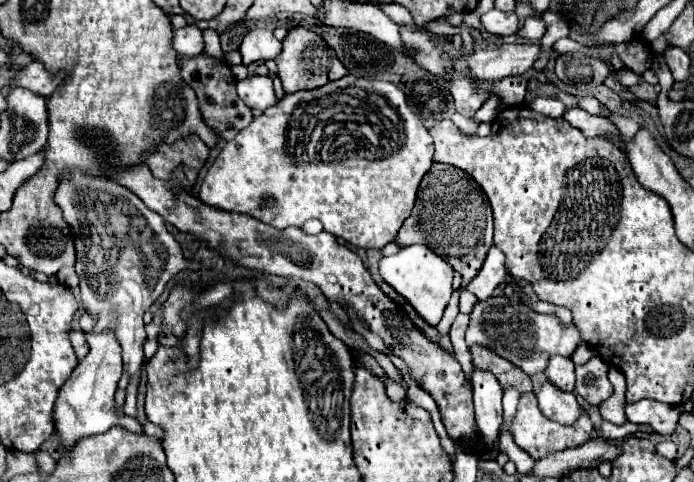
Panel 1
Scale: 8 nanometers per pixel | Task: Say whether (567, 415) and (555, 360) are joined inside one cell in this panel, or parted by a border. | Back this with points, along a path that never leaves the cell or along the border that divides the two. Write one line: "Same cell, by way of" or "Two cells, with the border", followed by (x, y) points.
Two cells, with the border (547, 378), (551, 380), (551, 382), (554, 385), (556, 385), (556, 387), (559, 387), (562, 391), (575, 392)

